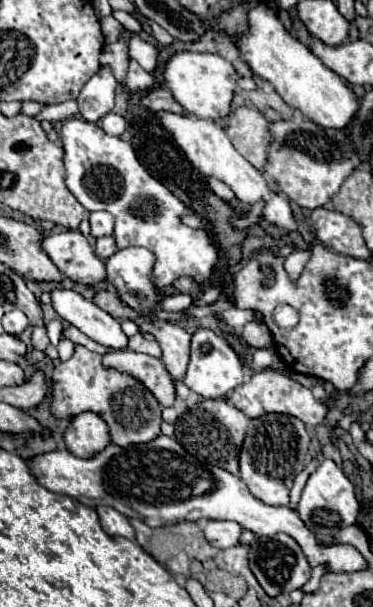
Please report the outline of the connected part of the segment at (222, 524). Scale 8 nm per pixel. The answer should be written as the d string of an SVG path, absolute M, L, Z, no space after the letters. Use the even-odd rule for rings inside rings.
M200 521L200 527L204 531L204 539L218 549L234 547L242 533L242 527L232 521Z

